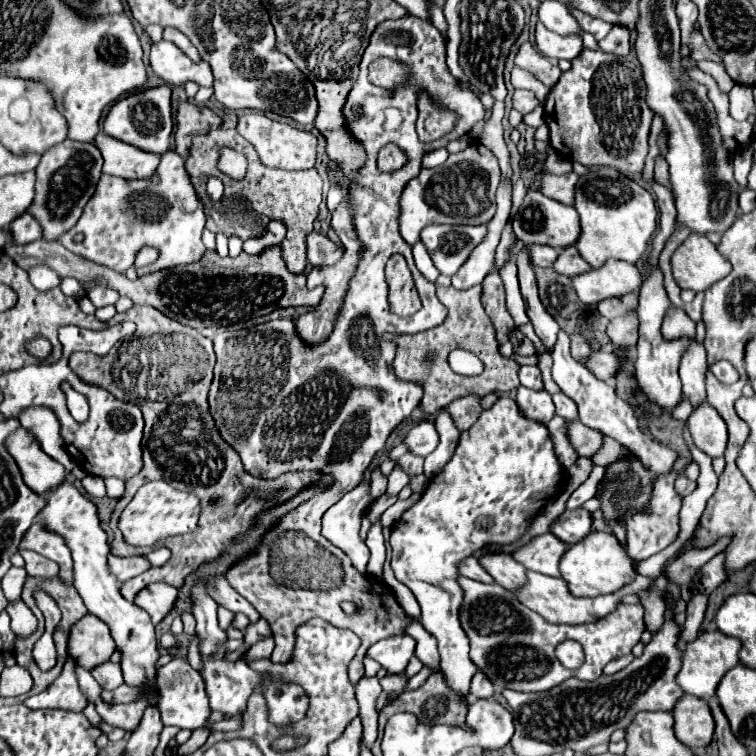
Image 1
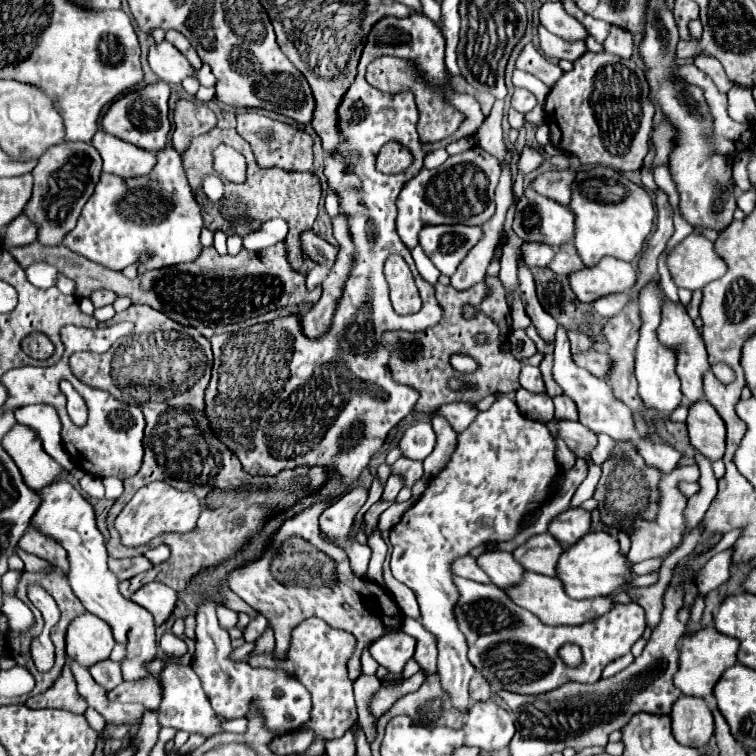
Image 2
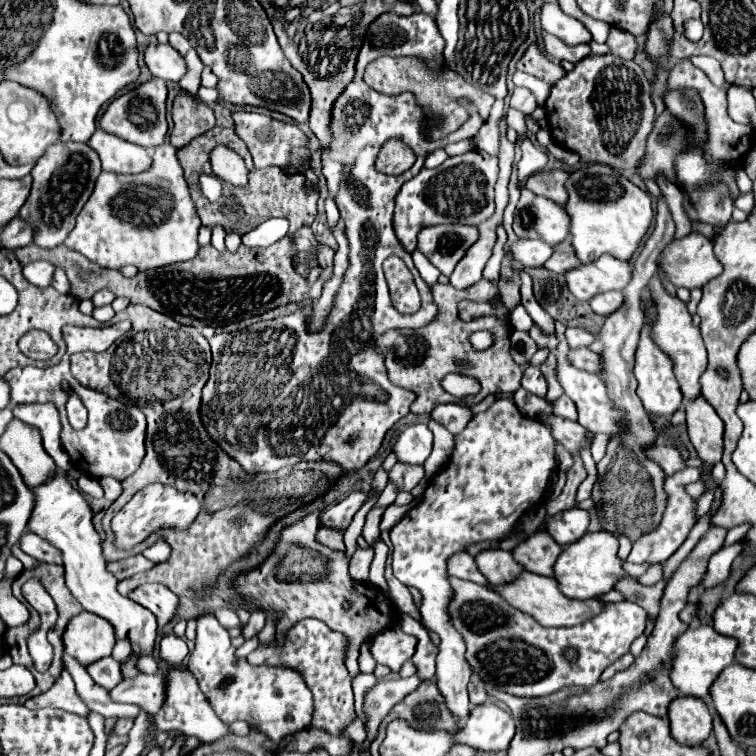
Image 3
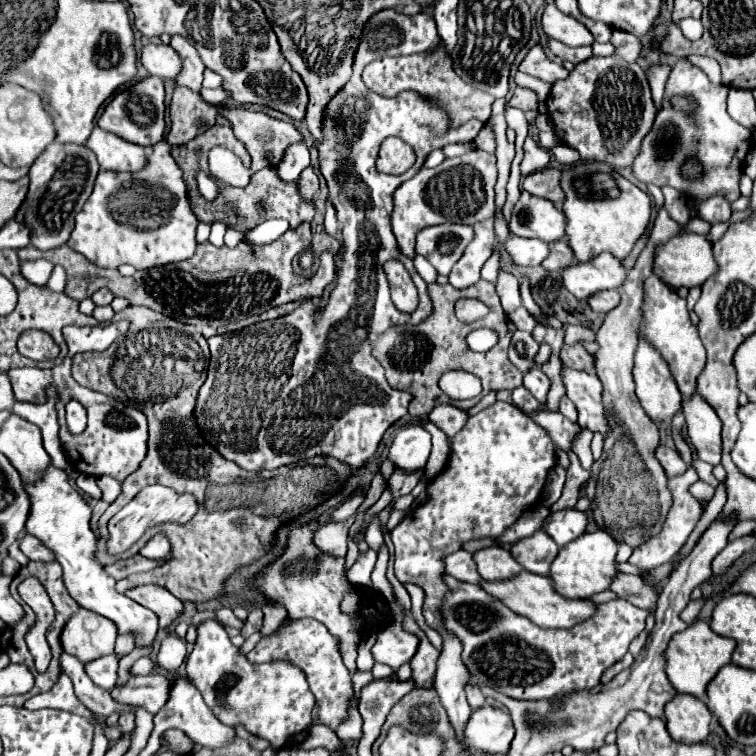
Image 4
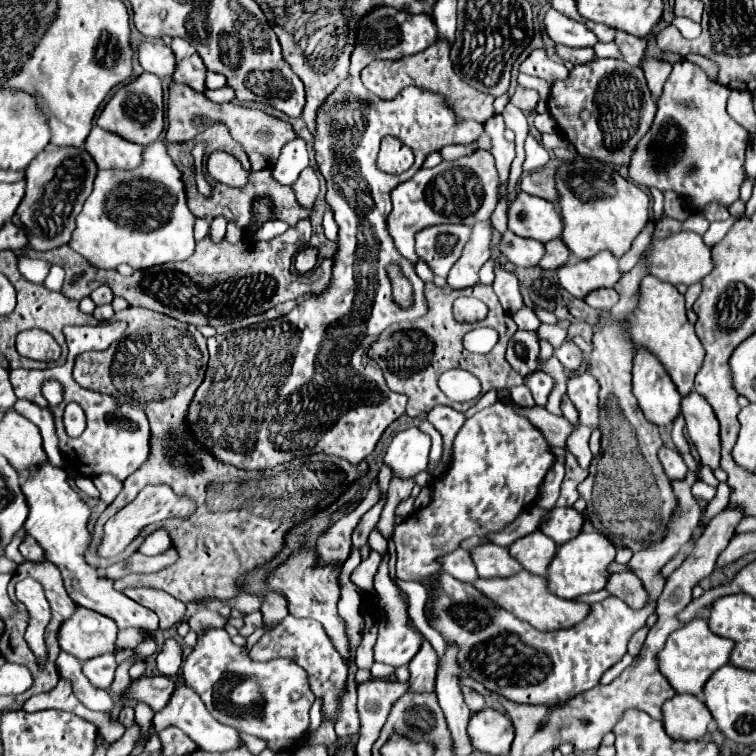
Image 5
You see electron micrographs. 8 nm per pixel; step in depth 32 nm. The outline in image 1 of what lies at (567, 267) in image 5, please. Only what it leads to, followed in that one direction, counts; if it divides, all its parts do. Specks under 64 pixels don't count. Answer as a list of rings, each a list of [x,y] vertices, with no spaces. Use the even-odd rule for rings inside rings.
[[[608,260],[604,268],[584,272],[572,278],[572,284],[580,300],[594,306],[608,298],[618,298],[630,292],[638,292],[642,284],[642,274],[636,264]]]

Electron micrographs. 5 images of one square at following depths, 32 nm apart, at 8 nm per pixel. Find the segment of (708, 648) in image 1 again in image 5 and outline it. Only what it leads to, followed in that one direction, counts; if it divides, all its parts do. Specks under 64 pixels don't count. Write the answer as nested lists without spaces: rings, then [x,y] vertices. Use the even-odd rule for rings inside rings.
[[[694,618],[684,628],[672,632],[672,636],[668,638],[664,652],[660,652],[660,670],[664,672],[672,688],[676,688],[676,692],[686,692],[686,694],[694,694],[702,698],[704,684],[720,666],[730,662],[732,648],[734,648],[732,640],[716,636],[714,632],[710,632],[706,620]]]

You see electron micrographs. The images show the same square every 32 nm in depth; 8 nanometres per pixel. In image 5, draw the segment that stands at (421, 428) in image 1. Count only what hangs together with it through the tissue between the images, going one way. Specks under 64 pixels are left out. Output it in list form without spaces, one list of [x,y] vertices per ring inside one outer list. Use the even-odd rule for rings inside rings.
[[[408,428],[394,436],[384,456],[384,464],[392,468],[392,476],[412,478],[418,472],[426,470],[428,452],[430,452],[430,436],[418,428]]]

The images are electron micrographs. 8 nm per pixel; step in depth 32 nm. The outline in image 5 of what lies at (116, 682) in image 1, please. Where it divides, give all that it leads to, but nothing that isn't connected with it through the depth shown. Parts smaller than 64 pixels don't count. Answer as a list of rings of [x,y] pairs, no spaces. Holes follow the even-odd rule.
[[[104,654],[104,656],[96,656],[92,660],[82,662],[82,672],[88,676],[88,680],[92,684],[96,684],[98,688],[108,690],[114,682],[114,672],[116,672],[116,658],[114,654]]]

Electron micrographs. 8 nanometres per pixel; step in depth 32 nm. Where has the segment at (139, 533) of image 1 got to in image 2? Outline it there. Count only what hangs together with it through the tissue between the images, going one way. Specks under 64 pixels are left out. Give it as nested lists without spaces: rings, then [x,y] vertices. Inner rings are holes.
[[[162,481],[150,482],[140,488],[136,496],[124,506],[116,518],[116,530],[120,532],[124,546],[144,546],[162,534],[194,530],[201,510],[200,500],[191,490],[182,492]]]

